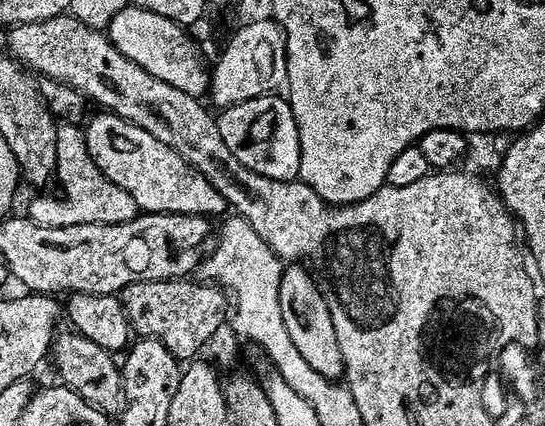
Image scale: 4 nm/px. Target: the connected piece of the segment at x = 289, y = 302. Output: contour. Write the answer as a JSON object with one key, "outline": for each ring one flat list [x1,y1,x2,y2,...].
{"outline":[[289,262,281,269,279,310,283,313,283,326,287,326,287,334,291,334,295,350,299,350,311,370,337,382,342,379,345,370,339,354,339,338,335,338,335,326,331,326,331,310,325,301,322,285,305,266,301,262]]}

